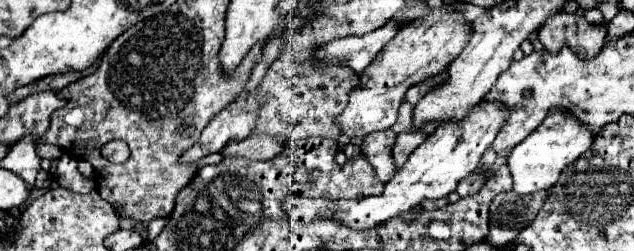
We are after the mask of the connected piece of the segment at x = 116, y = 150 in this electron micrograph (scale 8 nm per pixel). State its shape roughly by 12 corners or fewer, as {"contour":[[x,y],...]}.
{"contour":[[120,140],[104,146],[102,152],[112,162],[130,156],[128,144]]}

